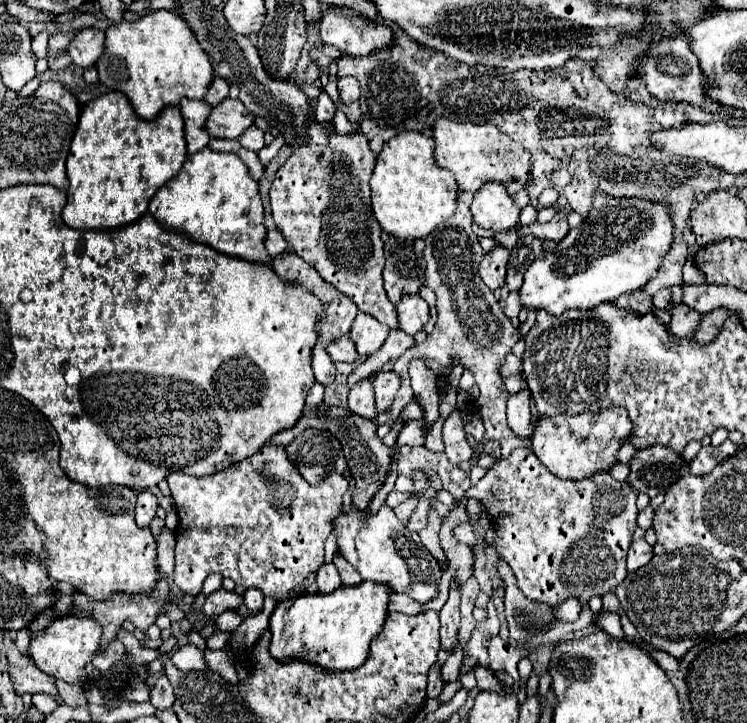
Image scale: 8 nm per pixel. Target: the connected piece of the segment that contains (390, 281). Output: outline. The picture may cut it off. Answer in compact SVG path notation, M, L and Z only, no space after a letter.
M390 239L384 243L386 267L384 267L384 289L388 299L396 305L402 295L418 295L426 283L426 263L422 253L416 253L414 241Z

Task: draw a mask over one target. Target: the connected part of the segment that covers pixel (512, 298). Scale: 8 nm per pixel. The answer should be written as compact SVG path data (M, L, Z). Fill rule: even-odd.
M510 293L510 295L506 297L506 301L504 301L504 313L506 313L506 317L508 317L508 319L518 317L520 309L522 309L522 305L520 305L520 301L518 301L518 293Z

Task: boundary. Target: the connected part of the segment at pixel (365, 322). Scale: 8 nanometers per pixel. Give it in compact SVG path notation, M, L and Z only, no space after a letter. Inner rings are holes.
M358 313L356 321L352 325L352 331L350 331L350 339L354 341L358 355L368 357L382 347L388 333L390 333L390 329L384 327L380 321L376 321L372 315Z

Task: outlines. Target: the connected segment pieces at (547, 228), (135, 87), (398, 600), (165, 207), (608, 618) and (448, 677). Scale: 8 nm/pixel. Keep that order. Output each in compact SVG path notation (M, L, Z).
M558 213L552 221L548 223L538 223L538 233L532 235L540 235L540 239L552 239L552 241L560 241L564 239L564 235L570 231L568 221L566 221L566 213Z
M154 11L138 21L112 25L106 33L106 53L96 63L100 81L116 91L122 91L136 115L152 121L170 105L180 105L180 99L204 99L214 79L208 53L196 43L192 29L180 15L170 11Z
M390 593L388 597L388 611L398 611L404 615L418 615L420 613L420 603L412 601L408 595L400 595L400 593Z
M206 147L190 155L182 171L152 197L150 215L160 219L168 231L190 235L192 241L214 247L224 255L252 263L272 263L264 247L266 225L258 183L234 153L218 153Z
M602 613L602 615L596 615L596 617L594 617L594 623L596 623L600 629L608 631L614 639L620 639L620 637L622 637L624 641L630 641L630 643L638 645L636 641L628 639L628 637L622 633L622 627L620 627L620 623L618 623L618 615L614 615L614 613Z
M458 644L454 650L448 656L441 669L442 680L445 684L459 679L459 669L463 660L463 649Z

